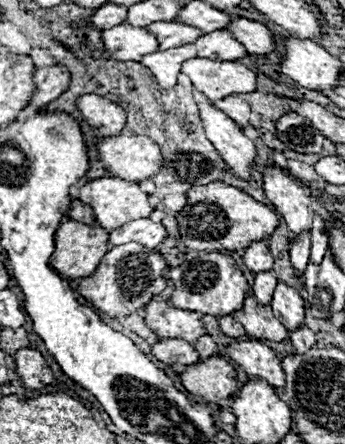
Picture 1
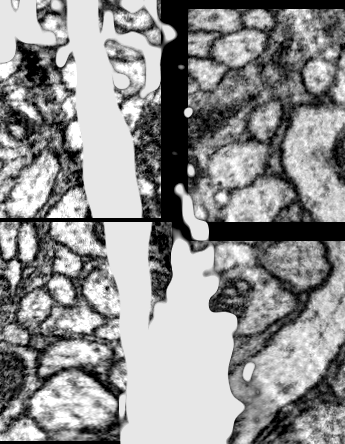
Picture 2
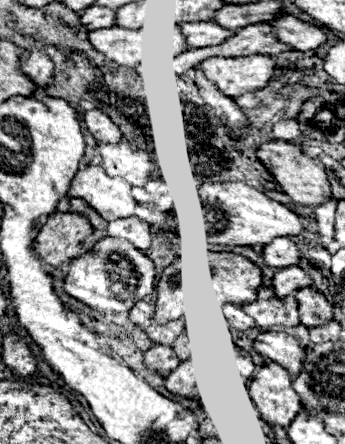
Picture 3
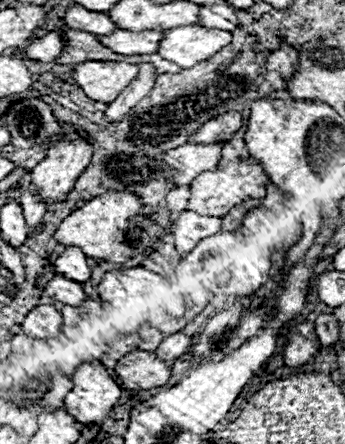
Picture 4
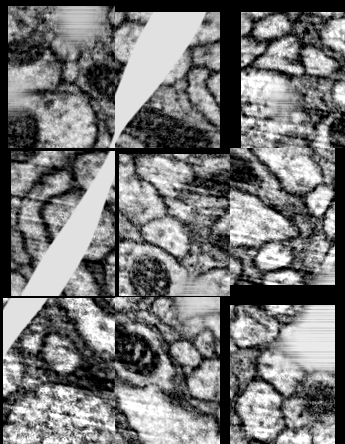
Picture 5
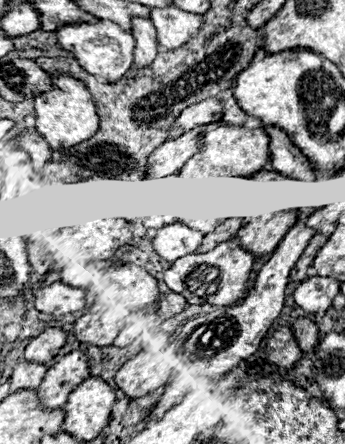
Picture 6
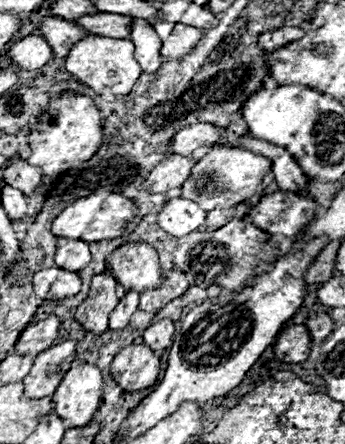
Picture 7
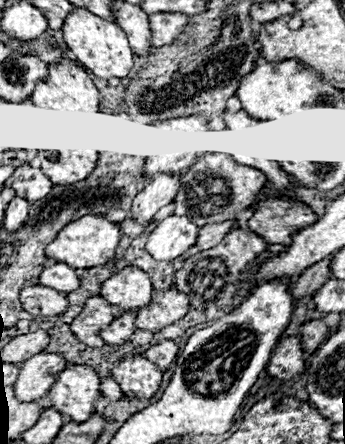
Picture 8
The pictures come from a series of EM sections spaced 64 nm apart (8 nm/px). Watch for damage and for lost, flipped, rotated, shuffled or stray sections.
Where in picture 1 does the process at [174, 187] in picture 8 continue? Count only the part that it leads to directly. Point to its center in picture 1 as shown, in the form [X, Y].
[136, 158]

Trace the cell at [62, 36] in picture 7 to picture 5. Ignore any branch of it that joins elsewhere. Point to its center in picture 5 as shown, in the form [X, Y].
[283, 55]

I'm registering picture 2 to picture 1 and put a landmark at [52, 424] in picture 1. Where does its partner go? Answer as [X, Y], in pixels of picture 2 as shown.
[331, 435]

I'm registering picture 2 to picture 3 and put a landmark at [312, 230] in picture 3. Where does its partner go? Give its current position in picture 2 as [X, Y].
[39, 237]

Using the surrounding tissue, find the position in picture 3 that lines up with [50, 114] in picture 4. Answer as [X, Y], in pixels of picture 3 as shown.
[308, 107]

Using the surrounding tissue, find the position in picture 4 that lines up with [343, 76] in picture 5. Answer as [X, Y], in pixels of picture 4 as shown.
[11, 64]

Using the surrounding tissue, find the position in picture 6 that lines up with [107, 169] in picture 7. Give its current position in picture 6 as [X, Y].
[100, 154]

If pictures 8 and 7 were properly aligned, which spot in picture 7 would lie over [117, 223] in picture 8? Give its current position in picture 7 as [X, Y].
[123, 197]

